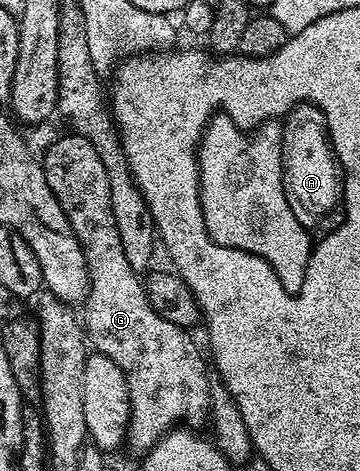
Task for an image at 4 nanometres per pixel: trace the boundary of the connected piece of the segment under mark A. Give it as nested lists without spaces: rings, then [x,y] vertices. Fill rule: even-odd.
[[[305,103],[293,107],[291,113],[283,118],[282,124],[286,199],[290,203],[290,211],[294,211],[300,221],[311,223],[326,216],[342,197],[342,169],[332,147],[328,121],[318,106]]]

